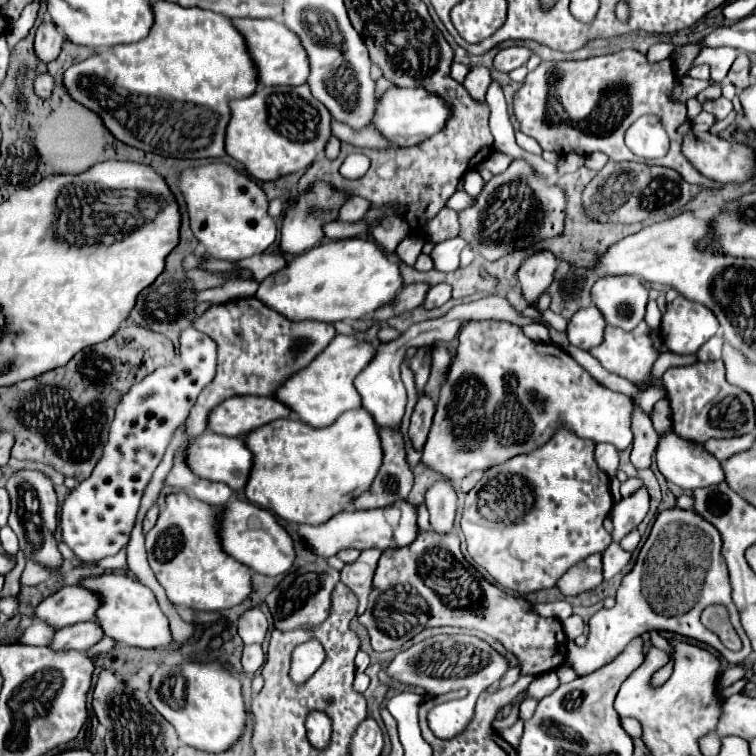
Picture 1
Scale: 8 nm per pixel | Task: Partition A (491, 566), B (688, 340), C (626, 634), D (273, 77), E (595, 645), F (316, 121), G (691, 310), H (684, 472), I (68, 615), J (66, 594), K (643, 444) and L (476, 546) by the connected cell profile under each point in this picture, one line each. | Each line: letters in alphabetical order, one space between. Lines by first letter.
A L
B G
C E
D
F
H
I J
K

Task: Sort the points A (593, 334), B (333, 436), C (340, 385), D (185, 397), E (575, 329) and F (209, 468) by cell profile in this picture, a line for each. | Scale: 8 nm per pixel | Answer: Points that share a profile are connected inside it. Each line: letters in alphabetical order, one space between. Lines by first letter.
A E
B
C
D
F

